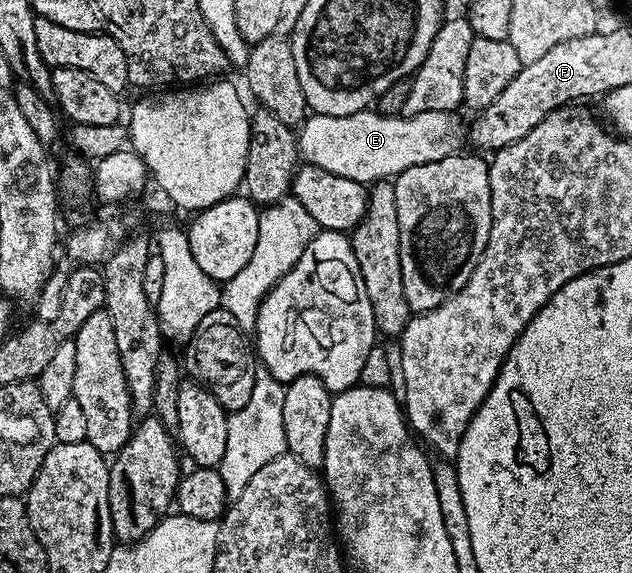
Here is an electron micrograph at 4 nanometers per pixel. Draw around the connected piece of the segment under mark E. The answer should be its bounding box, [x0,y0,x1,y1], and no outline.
[296,108,467,184]

